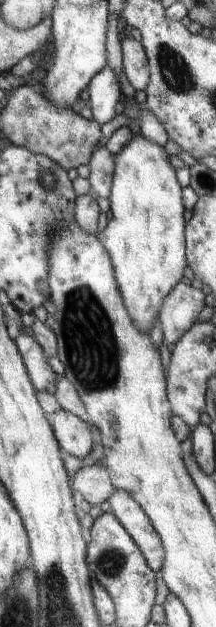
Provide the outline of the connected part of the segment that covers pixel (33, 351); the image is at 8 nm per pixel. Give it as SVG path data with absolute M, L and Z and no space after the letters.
M21 333L17 338L17 344L18 351L21 352L25 366L29 368L30 379L38 393L55 395L58 389L58 380L62 381L64 376L58 374L58 370L50 368L48 359L51 357L45 354L41 344L28 334Z

